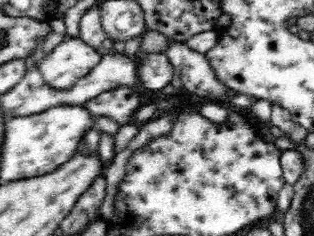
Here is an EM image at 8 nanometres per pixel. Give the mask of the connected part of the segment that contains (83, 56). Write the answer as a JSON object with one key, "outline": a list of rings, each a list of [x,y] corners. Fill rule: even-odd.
{"outline":[[[77,37],[63,38],[38,68],[43,80],[54,89],[68,89],[91,72],[104,56],[94,46]]]}

